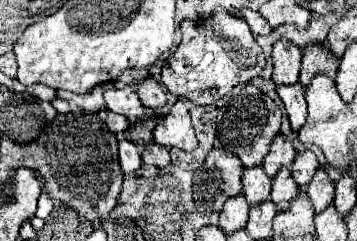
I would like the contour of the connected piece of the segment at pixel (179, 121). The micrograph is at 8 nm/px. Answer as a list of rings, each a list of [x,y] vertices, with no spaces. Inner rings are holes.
[[[181,99],[171,107],[169,115],[165,115],[163,121],[153,129],[153,135],[155,143],[165,147],[179,147],[183,151],[193,151],[197,147],[191,117]]]

